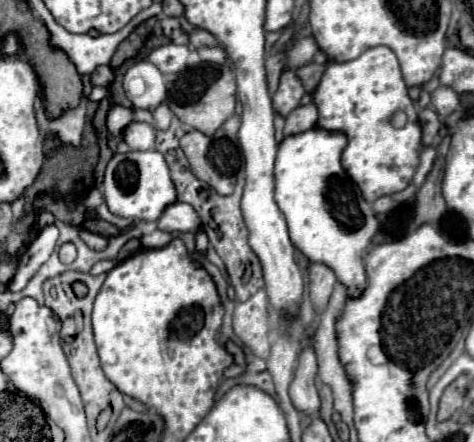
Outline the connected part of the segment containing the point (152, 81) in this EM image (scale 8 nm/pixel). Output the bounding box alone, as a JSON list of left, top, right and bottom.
[124,61,166,111]

